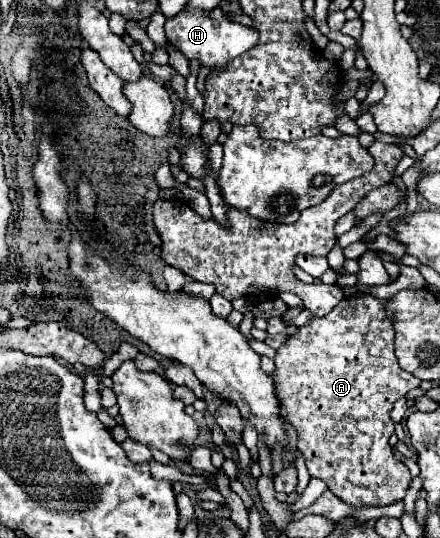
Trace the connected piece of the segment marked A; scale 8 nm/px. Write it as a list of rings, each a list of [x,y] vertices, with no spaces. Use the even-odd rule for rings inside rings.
[[[364,292],[344,296],[328,316],[312,318],[296,334],[288,336],[274,358],[274,394],[280,400],[282,418],[296,428],[296,446],[306,460],[310,476],[324,480],[328,490],[350,506],[394,504],[404,500],[412,482],[408,468],[394,460],[388,444],[390,434],[394,434],[390,412],[400,396],[420,386],[420,380],[398,366],[394,356],[394,326],[386,314],[386,304]]]

